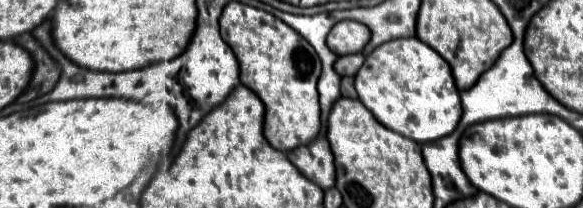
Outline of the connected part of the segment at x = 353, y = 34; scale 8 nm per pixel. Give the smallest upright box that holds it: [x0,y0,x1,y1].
[327,20,369,56]

